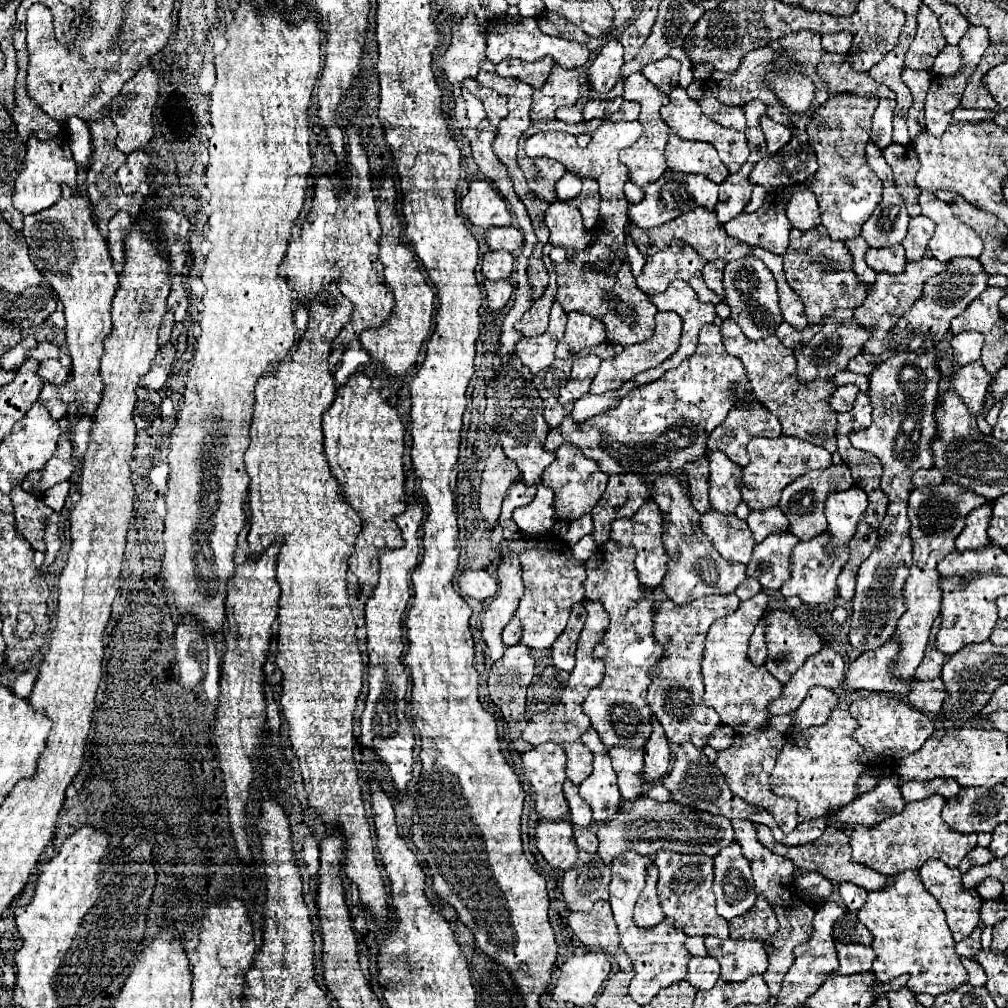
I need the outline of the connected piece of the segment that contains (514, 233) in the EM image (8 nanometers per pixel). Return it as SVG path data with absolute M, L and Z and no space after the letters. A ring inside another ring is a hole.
M492 227L488 229L486 233L486 243L490 245L492 251L500 251L500 249L506 249L506 251L518 251L524 243L522 239L522 233L516 229L516 227Z

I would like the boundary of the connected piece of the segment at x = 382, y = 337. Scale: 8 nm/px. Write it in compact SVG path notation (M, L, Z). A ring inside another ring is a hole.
M382 179L378 191L380 191L378 195L382 201L382 207L378 207L378 219L382 225L380 263L384 265L384 281L386 281L384 285L394 295L394 309L382 327L364 331L360 335L360 345L372 359L380 361L380 365L384 367L384 371L392 379L396 379L396 377L404 375L406 369L410 369L416 363L420 347L430 333L430 323L432 323L432 313L434 313L434 293L432 293L430 285L426 283L422 269L418 265L418 261L414 259L414 253L400 241L402 219L400 219L398 209L396 209L396 197L392 191L392 181Z

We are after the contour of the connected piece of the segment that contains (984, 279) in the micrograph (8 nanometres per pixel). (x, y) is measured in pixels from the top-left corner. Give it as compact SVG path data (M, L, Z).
M956 257L950 261L948 269L940 275L934 275L924 283L922 297L912 305L910 311L898 321L898 329L918 329L926 339L932 339L932 345L938 345L950 331L950 321L960 315L972 299L976 299L988 287L988 275L982 271L978 259Z

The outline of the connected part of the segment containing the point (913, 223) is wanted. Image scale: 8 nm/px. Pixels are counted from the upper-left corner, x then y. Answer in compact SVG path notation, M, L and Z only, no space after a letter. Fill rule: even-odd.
M924 215L910 219L908 235L902 241L902 245L906 249L906 259L908 261L918 261L918 259L924 257L932 233L934 233L934 223L930 219L926 219Z

